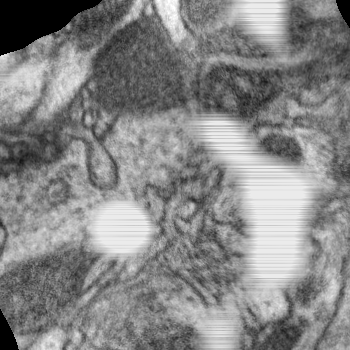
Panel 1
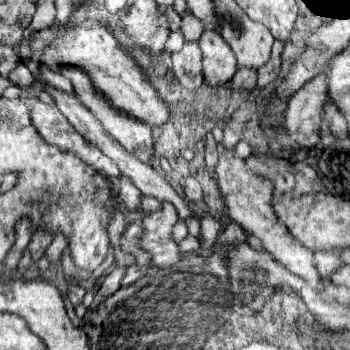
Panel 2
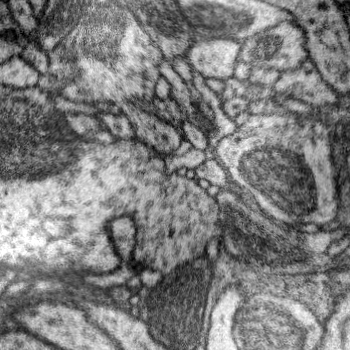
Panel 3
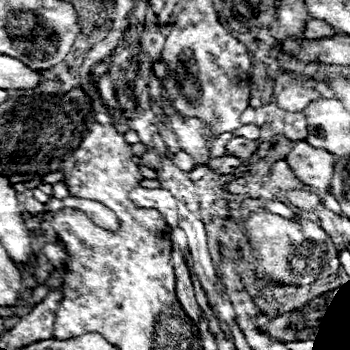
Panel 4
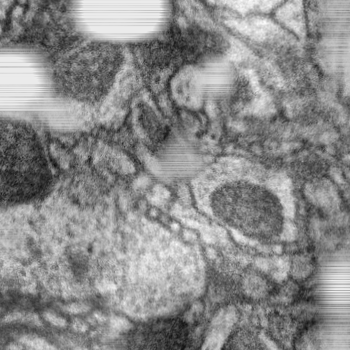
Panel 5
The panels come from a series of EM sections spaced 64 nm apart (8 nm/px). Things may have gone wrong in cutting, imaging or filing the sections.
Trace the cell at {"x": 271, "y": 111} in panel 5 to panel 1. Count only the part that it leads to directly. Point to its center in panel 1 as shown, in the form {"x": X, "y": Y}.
{"x": 315, "y": 290}

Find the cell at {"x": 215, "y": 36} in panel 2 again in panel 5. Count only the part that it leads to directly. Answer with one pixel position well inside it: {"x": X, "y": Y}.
{"x": 186, "y": 90}

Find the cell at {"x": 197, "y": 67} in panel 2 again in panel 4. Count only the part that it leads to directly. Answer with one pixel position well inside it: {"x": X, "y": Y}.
{"x": 283, "y": 179}

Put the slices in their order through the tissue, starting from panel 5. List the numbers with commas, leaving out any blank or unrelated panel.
5, 3, 1, 4, 2

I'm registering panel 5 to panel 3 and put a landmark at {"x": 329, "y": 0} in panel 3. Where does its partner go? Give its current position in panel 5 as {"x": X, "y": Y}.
{"x": 300, "y": 43}

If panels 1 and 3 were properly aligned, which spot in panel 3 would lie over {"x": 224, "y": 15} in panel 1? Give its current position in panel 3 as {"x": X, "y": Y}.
{"x": 288, "y": 317}

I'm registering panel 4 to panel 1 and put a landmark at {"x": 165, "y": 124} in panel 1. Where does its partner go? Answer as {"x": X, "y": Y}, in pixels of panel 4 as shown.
{"x": 90, "y": 138}

